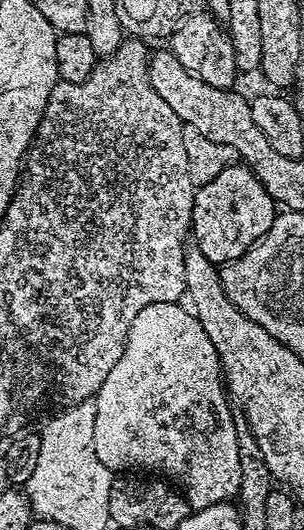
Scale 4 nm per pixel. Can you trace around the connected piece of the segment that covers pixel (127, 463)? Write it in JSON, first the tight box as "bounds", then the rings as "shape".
{"bounds":[95,302,239,511],"shape":[[[164,302],[163,304],[151,304],[135,316],[131,324],[131,332],[125,341],[125,351],[123,356],[107,372],[107,380],[97,390],[95,395],[97,411],[95,412],[95,456],[99,456],[101,463],[114,472],[148,472],[153,476],[160,476],[168,480],[174,487],[179,488],[184,494],[190,511],[202,510],[211,504],[227,502],[237,497],[239,488],[239,440],[237,439],[237,429],[233,423],[234,407],[227,397],[223,375],[221,373],[221,361],[215,352],[215,344],[203,332],[203,324],[194,316],[192,309],[186,308],[181,302]]]}

